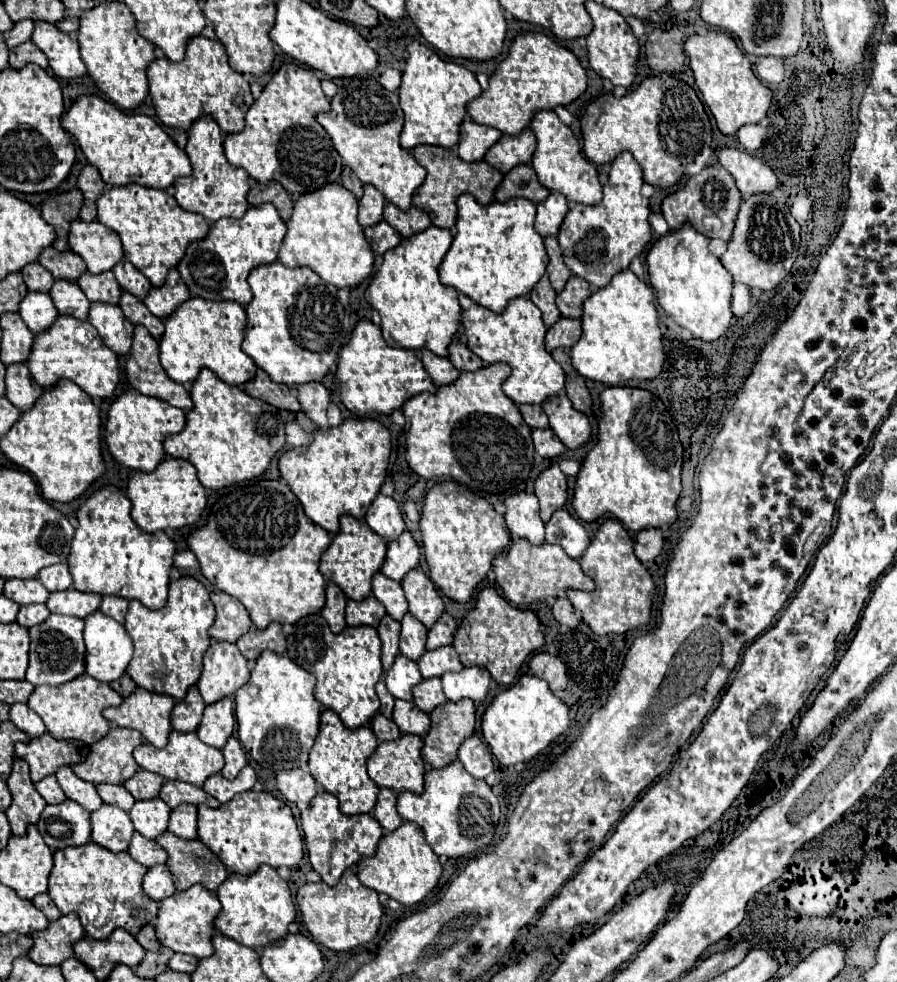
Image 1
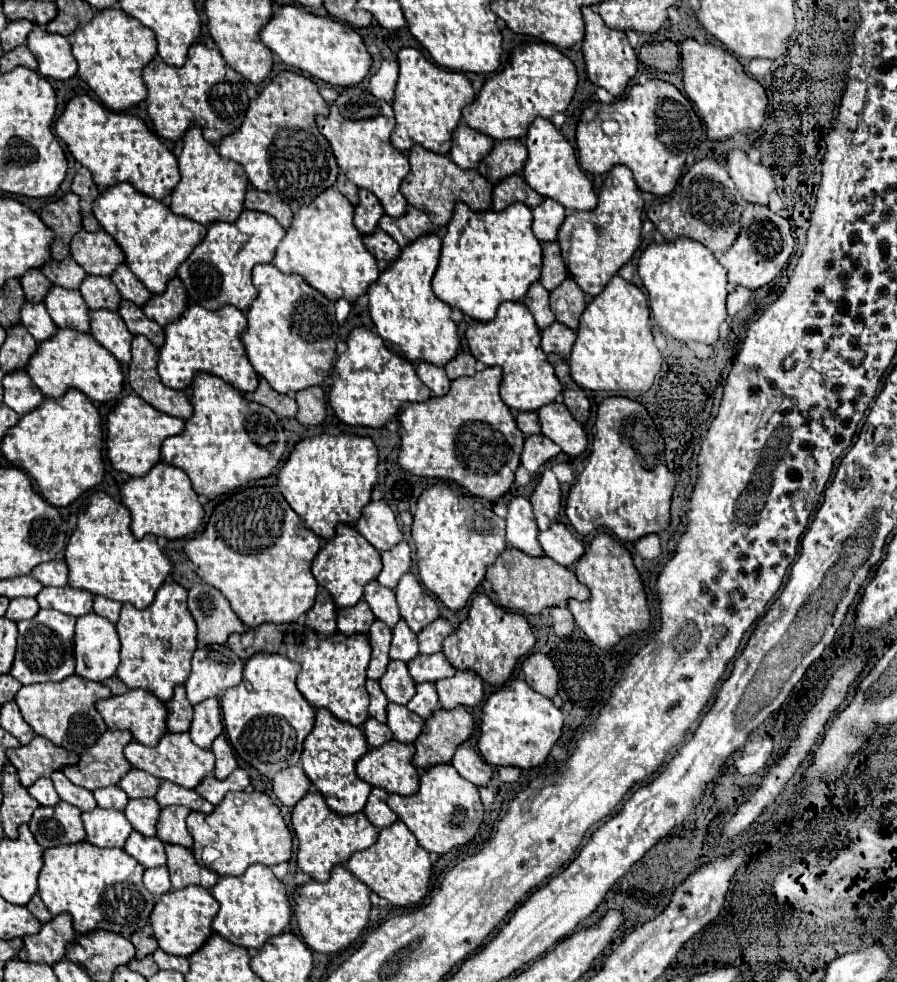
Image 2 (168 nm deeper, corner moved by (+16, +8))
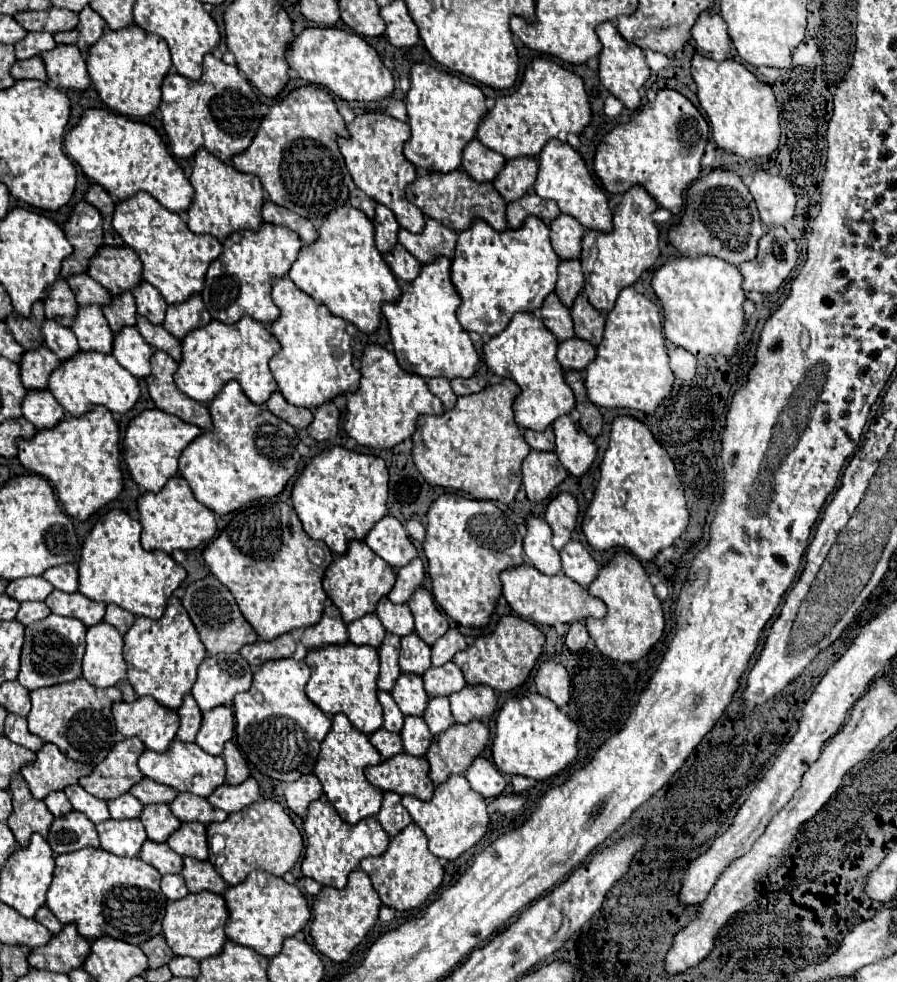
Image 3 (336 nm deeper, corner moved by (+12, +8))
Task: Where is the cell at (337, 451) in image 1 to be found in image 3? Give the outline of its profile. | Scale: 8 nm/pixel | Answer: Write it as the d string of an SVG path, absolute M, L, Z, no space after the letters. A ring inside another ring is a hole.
M332 447L316 455L298 477L292 491L294 511L304 531L312 539L324 541L336 555L344 555L348 543L366 539L368 531L386 515L386 499L388 471L384 459L344 447Z

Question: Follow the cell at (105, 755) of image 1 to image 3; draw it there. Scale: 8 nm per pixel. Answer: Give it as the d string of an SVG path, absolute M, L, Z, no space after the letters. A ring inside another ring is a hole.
M128 737L108 753L108 757L94 767L92 775L80 779L80 785L102 801L116 799L130 791L132 785L144 779L138 769L138 757L144 753L144 743L138 737Z

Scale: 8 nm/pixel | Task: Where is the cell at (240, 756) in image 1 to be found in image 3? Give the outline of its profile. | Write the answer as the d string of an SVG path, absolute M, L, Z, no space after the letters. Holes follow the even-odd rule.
M232 741L226 743L222 757L226 761L226 783L228 785L244 783L246 777L250 775L250 771L248 771L248 765L246 765L244 757L240 755L240 751L236 749L236 745Z

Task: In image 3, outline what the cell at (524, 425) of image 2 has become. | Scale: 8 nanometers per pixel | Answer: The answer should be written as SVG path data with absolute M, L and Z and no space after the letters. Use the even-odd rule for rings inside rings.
M548 427L544 433L538 431L524 431L526 435L526 443L534 449L534 451L554 451L554 433L552 427Z

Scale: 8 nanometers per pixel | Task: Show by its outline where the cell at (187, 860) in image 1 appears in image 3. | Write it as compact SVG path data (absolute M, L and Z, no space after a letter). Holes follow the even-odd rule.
M184 857L182 877L186 879L190 893L212 891L212 893L222 895L226 889L224 879L218 875L218 871L214 869L214 865L210 861L198 861L192 857Z

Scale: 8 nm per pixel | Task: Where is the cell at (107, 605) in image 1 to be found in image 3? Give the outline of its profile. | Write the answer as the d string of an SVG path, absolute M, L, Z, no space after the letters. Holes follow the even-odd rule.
M108 605L106 615L104 615L104 621L110 623L110 625L114 625L120 631L120 635L124 635L132 627L134 619L136 617L132 613L128 613L126 609L120 609L118 605Z

